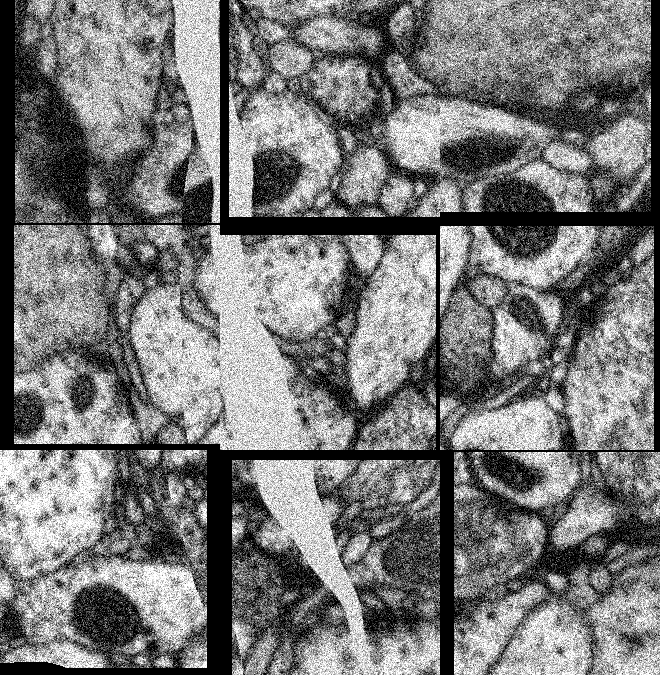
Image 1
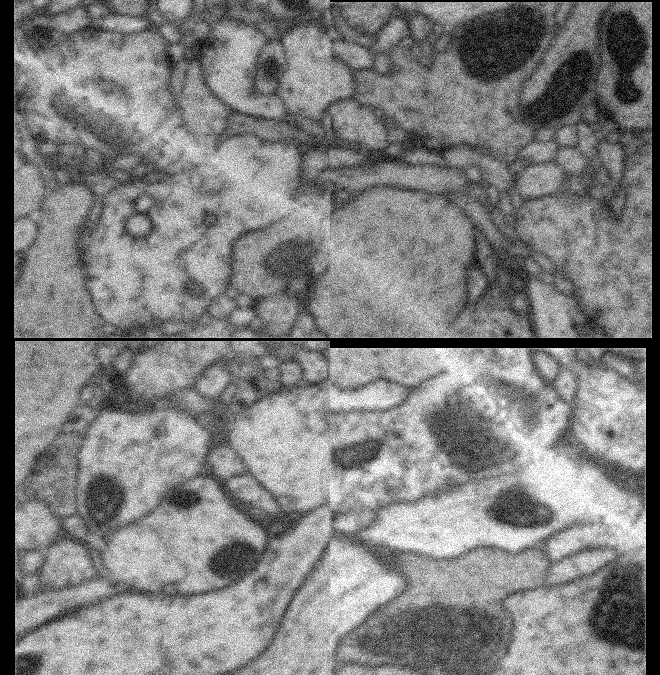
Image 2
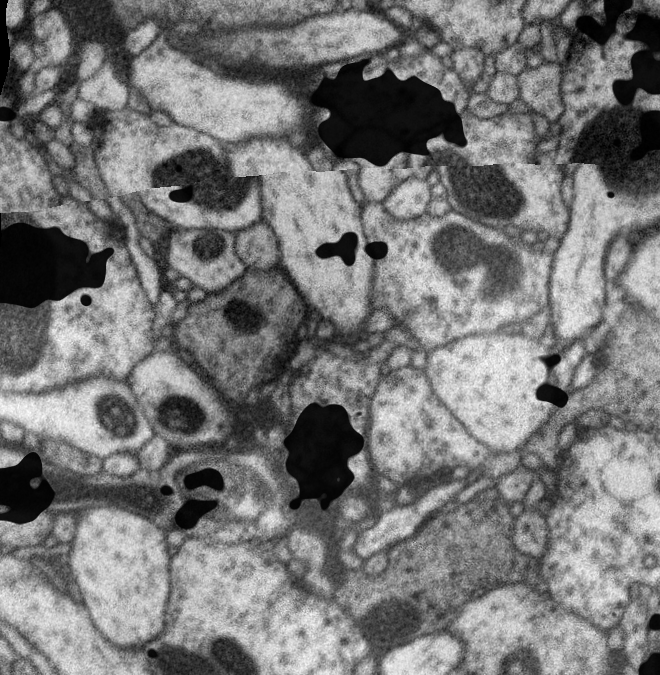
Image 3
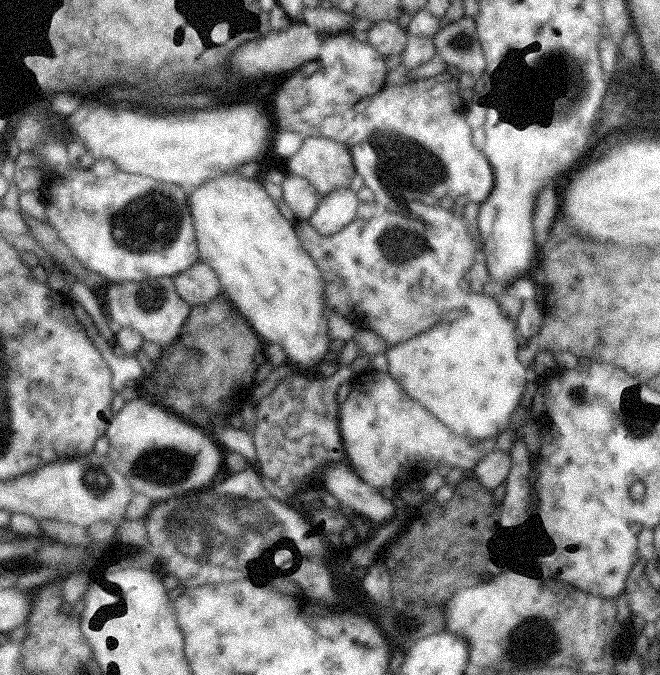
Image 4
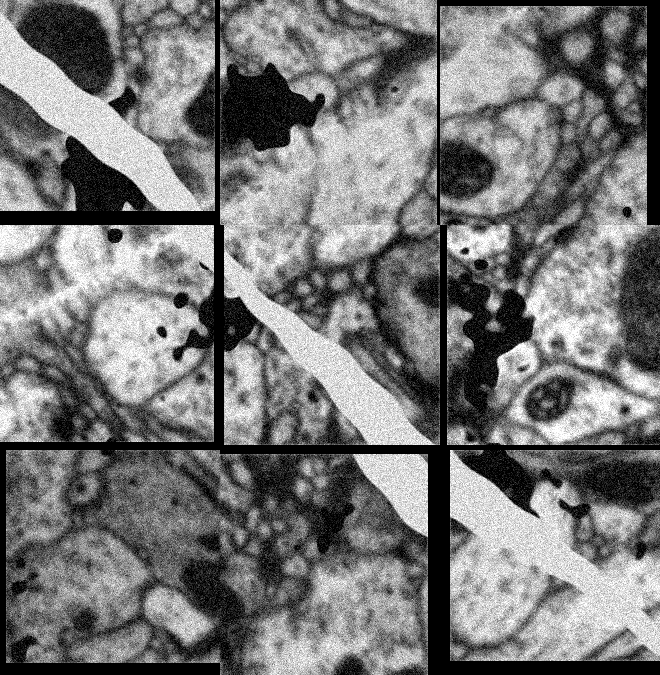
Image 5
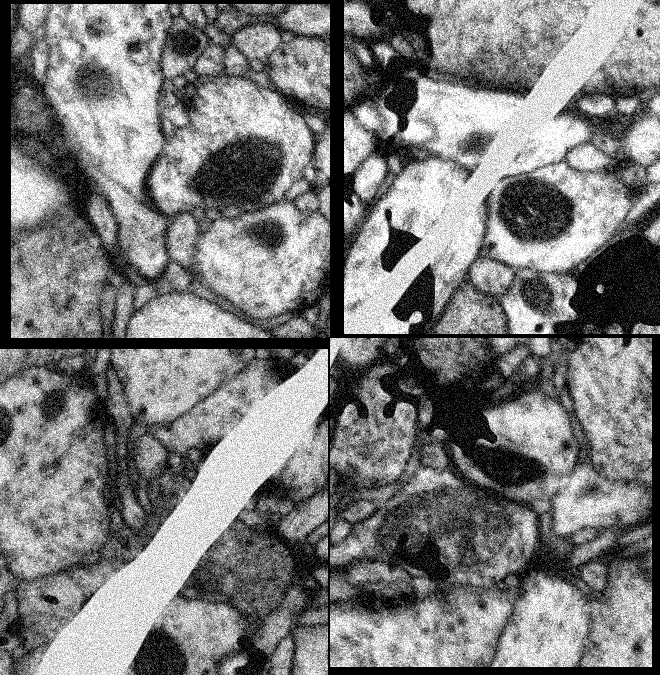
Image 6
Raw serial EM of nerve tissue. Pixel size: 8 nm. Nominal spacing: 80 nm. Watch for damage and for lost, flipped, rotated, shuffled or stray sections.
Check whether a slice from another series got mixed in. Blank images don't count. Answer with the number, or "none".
2

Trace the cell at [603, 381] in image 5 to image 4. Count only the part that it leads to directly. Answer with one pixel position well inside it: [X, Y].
[80, 490]

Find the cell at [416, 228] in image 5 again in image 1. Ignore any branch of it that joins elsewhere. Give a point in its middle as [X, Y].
[487, 291]

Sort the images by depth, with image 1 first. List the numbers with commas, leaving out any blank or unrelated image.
1, 6, 4, 3, 5

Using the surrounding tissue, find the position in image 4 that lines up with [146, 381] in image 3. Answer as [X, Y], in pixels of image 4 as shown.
[118, 437]

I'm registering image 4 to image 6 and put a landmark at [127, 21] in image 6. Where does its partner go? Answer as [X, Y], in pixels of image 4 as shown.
[518, 22]

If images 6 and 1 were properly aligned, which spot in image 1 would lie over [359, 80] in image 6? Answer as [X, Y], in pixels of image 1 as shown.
[379, 102]

